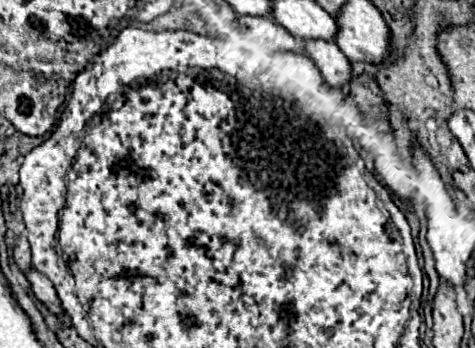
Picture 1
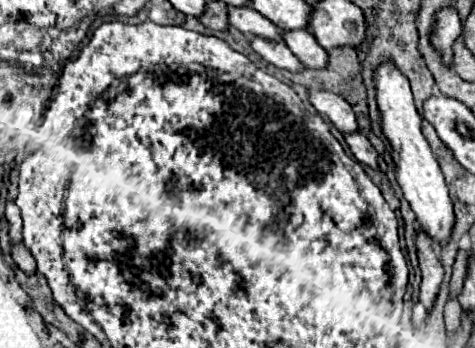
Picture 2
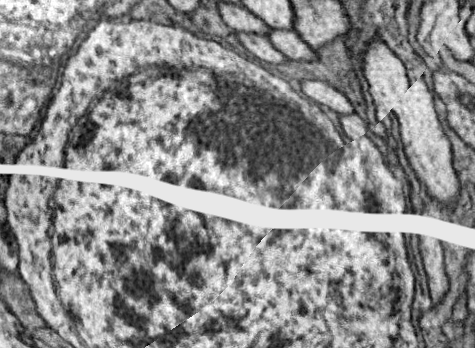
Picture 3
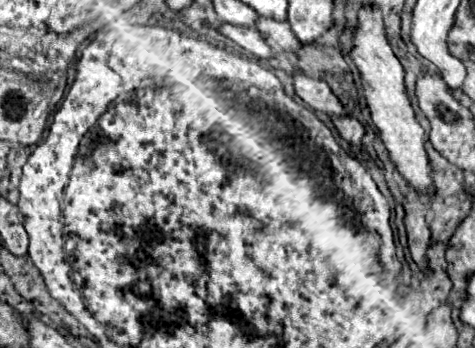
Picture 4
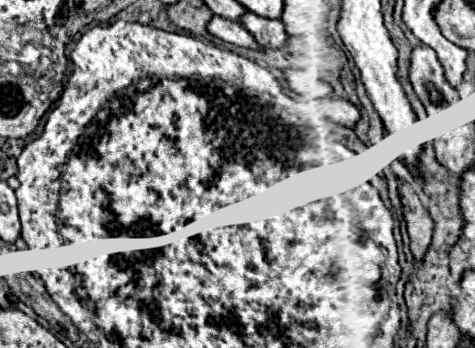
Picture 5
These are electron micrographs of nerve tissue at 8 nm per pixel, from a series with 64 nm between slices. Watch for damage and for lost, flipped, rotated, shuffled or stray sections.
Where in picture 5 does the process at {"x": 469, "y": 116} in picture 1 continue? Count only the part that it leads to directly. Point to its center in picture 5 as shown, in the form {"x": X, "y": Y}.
{"x": 455, "y": 142}

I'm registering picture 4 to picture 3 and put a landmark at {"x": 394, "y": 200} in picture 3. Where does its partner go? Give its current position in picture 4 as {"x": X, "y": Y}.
{"x": 383, "y": 212}

